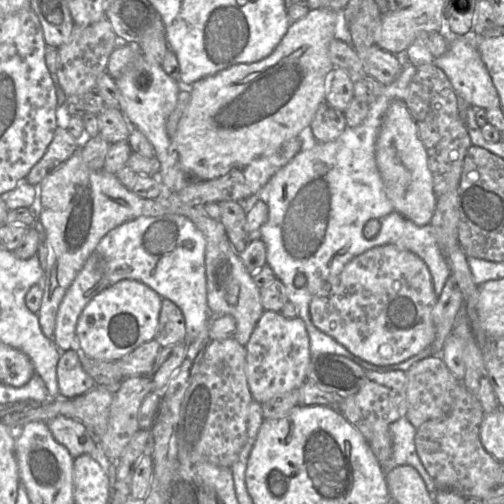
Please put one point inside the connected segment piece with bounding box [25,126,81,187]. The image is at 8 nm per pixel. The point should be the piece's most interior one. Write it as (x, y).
(63, 145)

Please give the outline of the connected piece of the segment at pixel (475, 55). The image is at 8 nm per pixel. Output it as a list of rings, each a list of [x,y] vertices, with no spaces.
[[[463,35],[449,44],[448,51],[437,58],[433,64],[440,68],[451,82],[456,94],[469,106],[482,109],[500,108],[500,99],[492,79],[483,63],[475,41],[466,40]]]

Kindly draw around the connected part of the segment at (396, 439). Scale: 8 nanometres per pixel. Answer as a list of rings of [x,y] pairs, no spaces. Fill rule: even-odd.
[[[402,417],[389,426],[392,439],[392,454],[390,459],[382,464],[382,470],[387,471],[401,465],[412,466],[421,476],[430,495],[437,491],[436,485],[422,465],[415,446],[416,428],[406,417]]]

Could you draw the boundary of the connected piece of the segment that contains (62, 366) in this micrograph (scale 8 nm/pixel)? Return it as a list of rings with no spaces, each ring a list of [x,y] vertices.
[[[78,348],[61,354],[57,365],[57,380],[59,393],[66,398],[81,396],[96,386],[93,378],[81,365]]]

